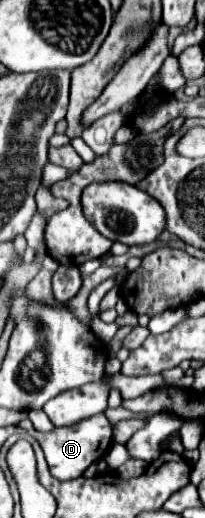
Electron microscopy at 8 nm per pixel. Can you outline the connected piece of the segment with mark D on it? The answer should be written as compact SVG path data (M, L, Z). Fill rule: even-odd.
M96 414L90 416L82 422L76 422L72 426L64 426L64 428L54 428L50 432L32 432L32 436L38 440L38 444L42 446L44 454L46 454L46 462L50 468L50 474L54 478L60 480L70 480L70 478L78 478L84 474L84 470L96 462L102 460L106 450L112 444L112 428L110 422L104 414Z

